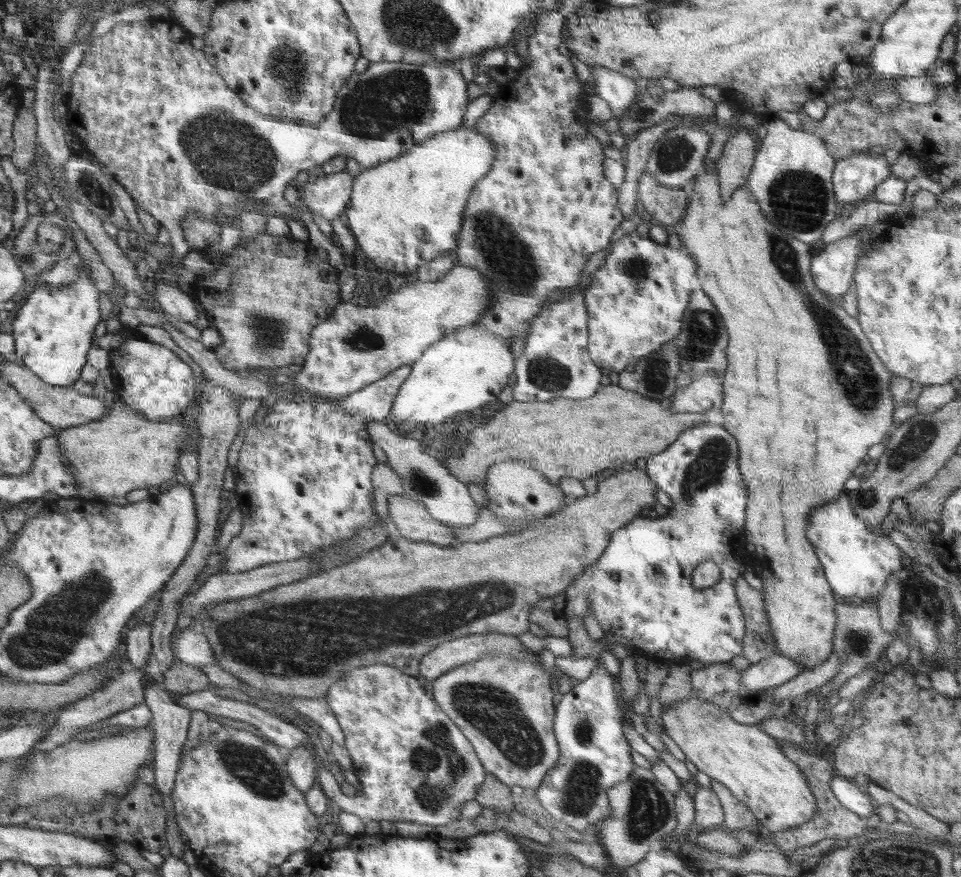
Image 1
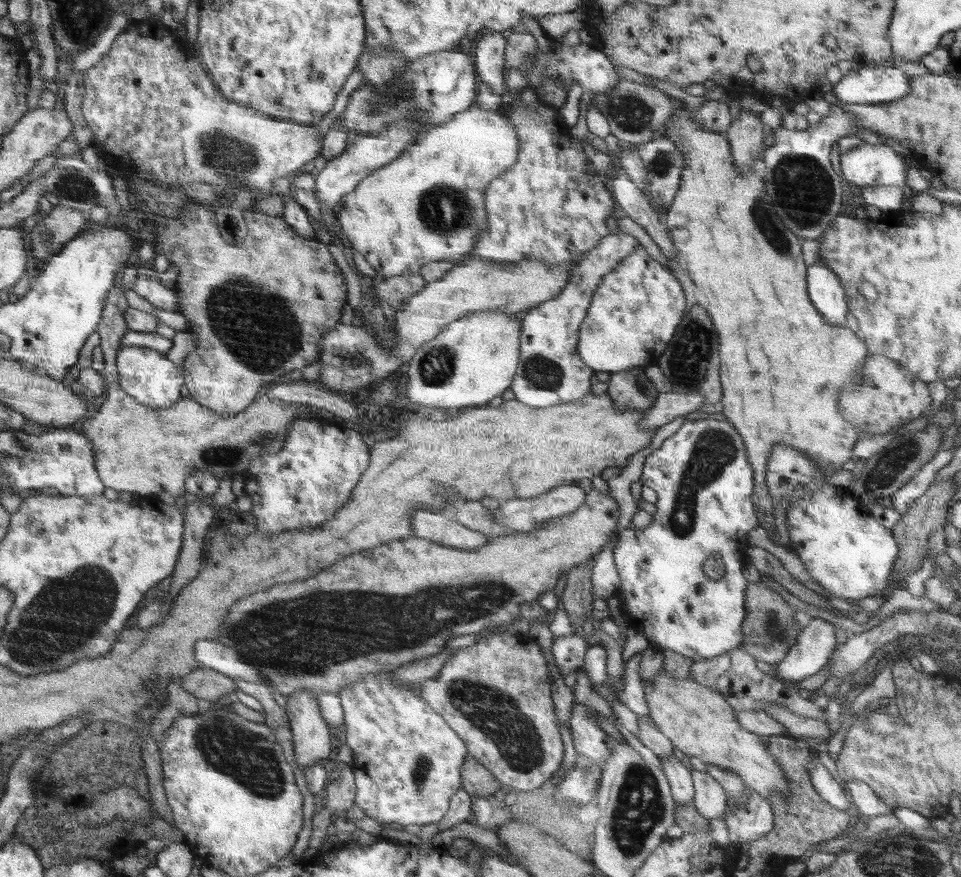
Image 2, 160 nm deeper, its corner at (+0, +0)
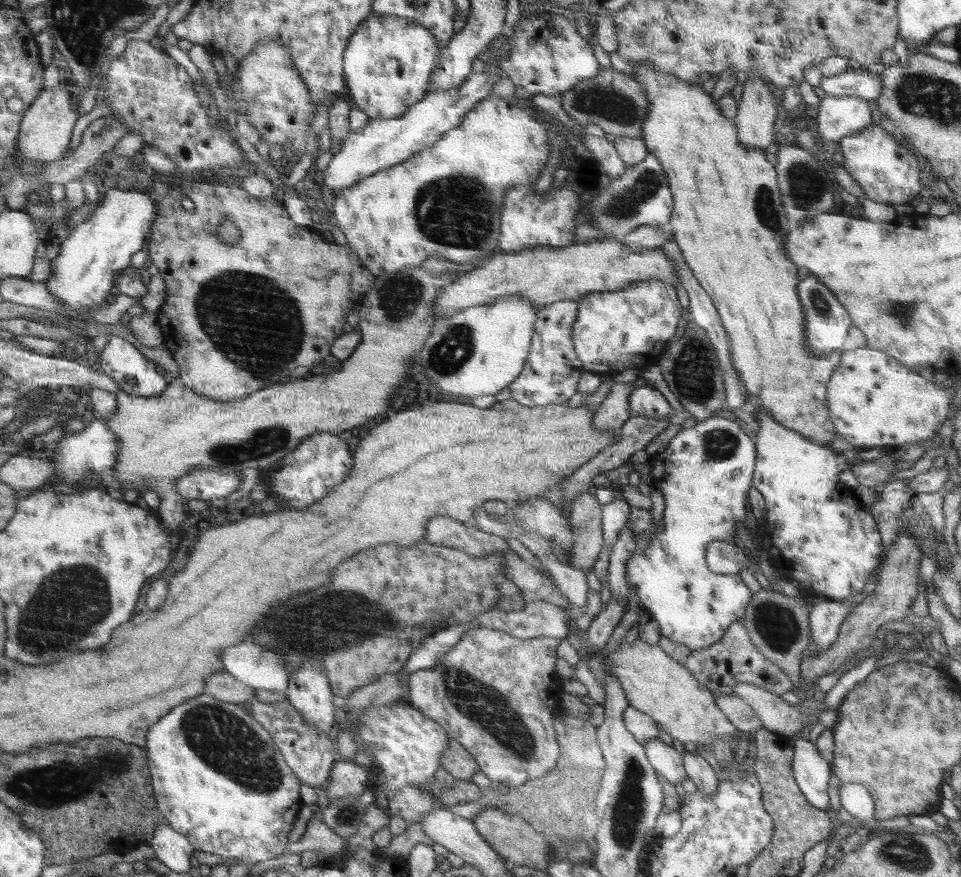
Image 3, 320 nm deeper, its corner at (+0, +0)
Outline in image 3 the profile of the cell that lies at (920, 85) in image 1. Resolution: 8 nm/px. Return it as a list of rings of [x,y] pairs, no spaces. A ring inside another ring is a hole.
[[[864,67],[861,69],[846,70],[842,74],[835,74],[834,76],[822,77],[819,83],[820,88],[824,90],[826,96],[843,97],[855,96],[863,98],[866,102],[876,100],[882,92],[882,81],[879,71],[879,76],[876,76],[874,67]]]

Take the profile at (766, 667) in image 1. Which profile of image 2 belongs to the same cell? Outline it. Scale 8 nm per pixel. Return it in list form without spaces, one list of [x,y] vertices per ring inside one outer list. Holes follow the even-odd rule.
[[[814,617],[803,627],[786,657],[775,666],[774,680],[800,682],[812,677],[828,664],[836,649],[835,626],[825,619]]]

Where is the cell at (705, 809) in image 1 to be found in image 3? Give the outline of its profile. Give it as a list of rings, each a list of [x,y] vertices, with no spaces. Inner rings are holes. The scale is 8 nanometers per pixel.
[[[685,750],[682,755],[686,775],[694,782],[695,790],[707,795],[715,793],[722,780],[711,767],[711,764],[697,752]]]

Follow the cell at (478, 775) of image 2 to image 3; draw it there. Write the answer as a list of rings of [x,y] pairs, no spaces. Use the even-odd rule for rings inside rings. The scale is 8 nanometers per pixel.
[[[452,738],[448,741],[447,749],[442,756],[442,767],[456,780],[468,780],[478,773],[478,763],[473,756],[457,741]]]

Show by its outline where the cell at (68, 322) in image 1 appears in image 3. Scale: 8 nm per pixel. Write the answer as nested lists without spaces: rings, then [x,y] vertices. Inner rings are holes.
[[[114,187],[102,196],[101,203],[91,215],[60,243],[60,253],[52,260],[52,277],[45,282],[50,296],[62,306],[62,314],[74,319],[79,319],[80,313],[90,312],[94,304],[111,298],[116,270],[126,268],[130,256],[142,250],[146,232],[150,232],[156,220],[157,209],[149,192],[140,188],[119,190]]]

